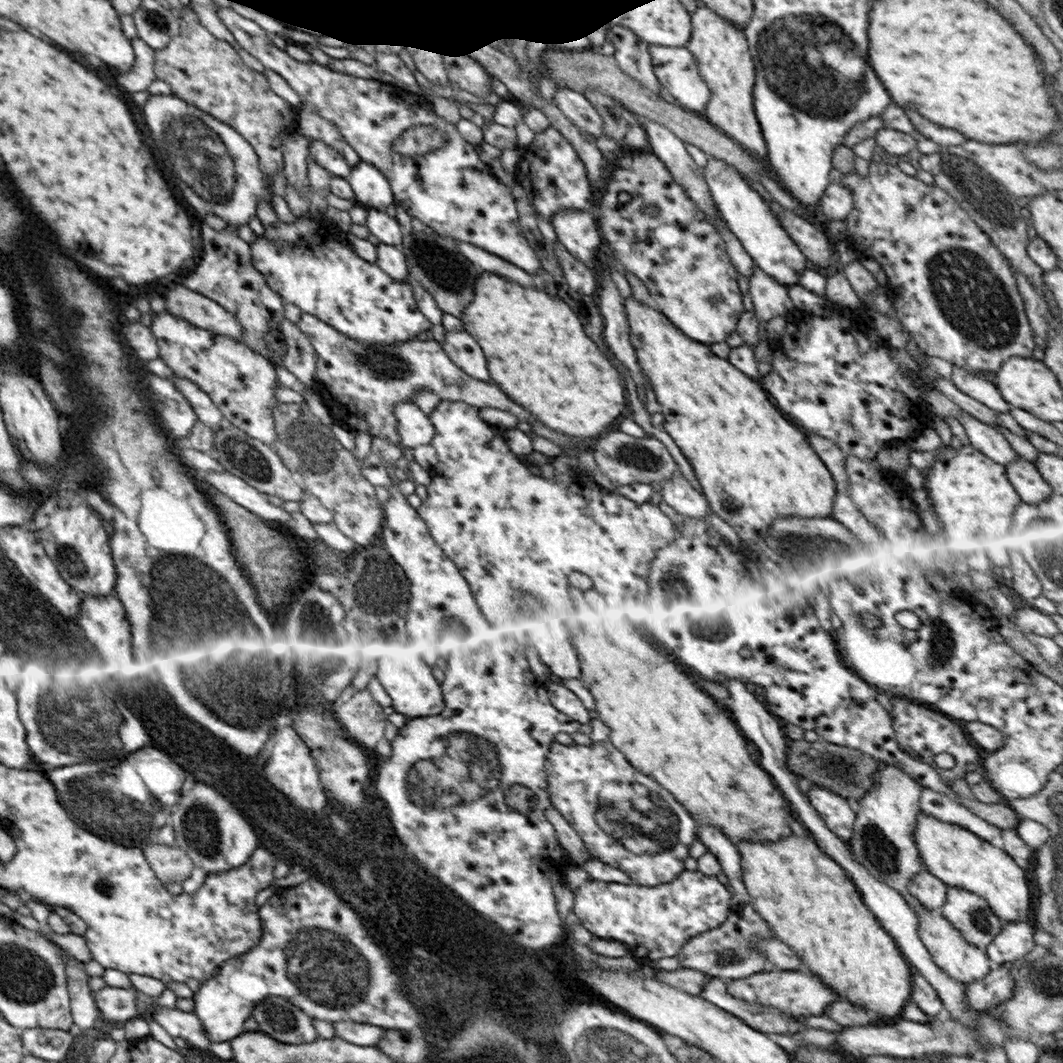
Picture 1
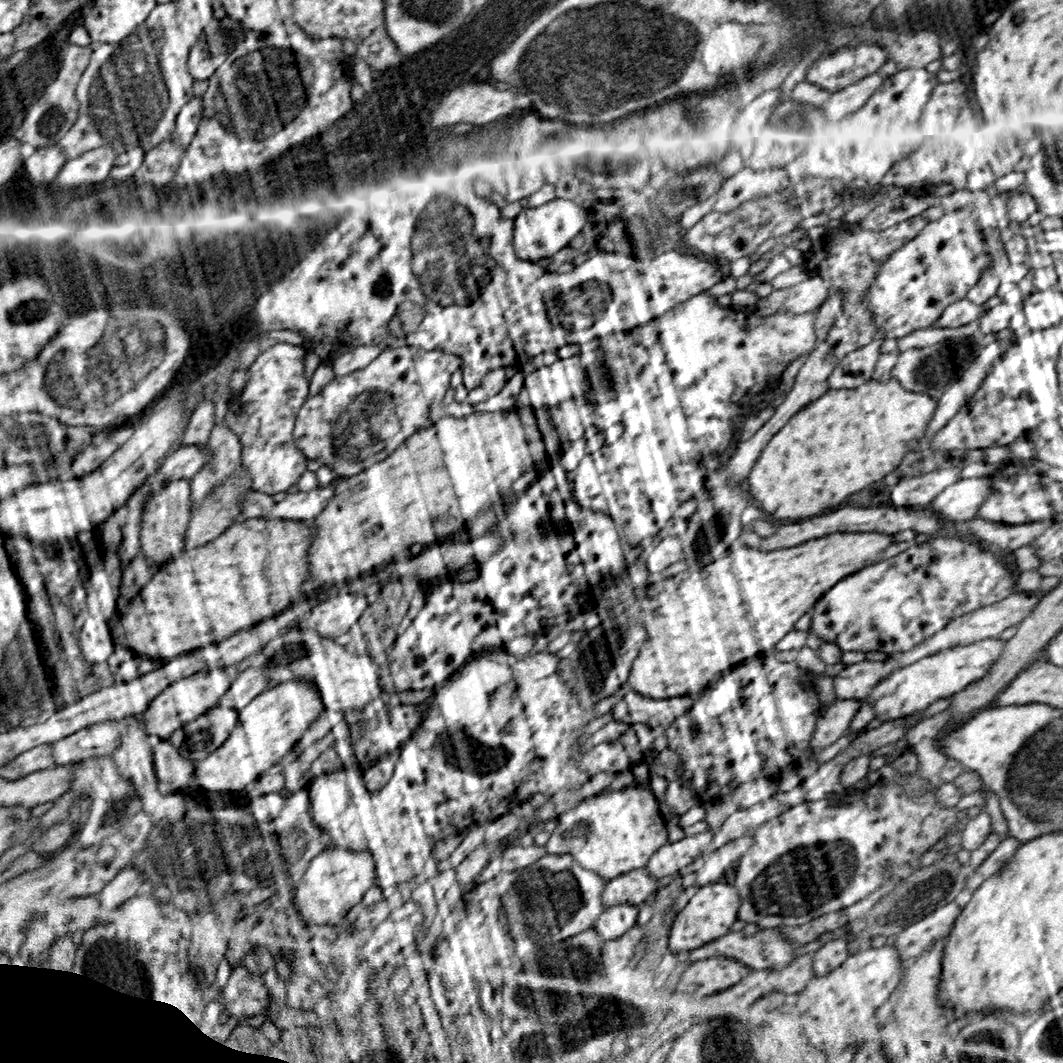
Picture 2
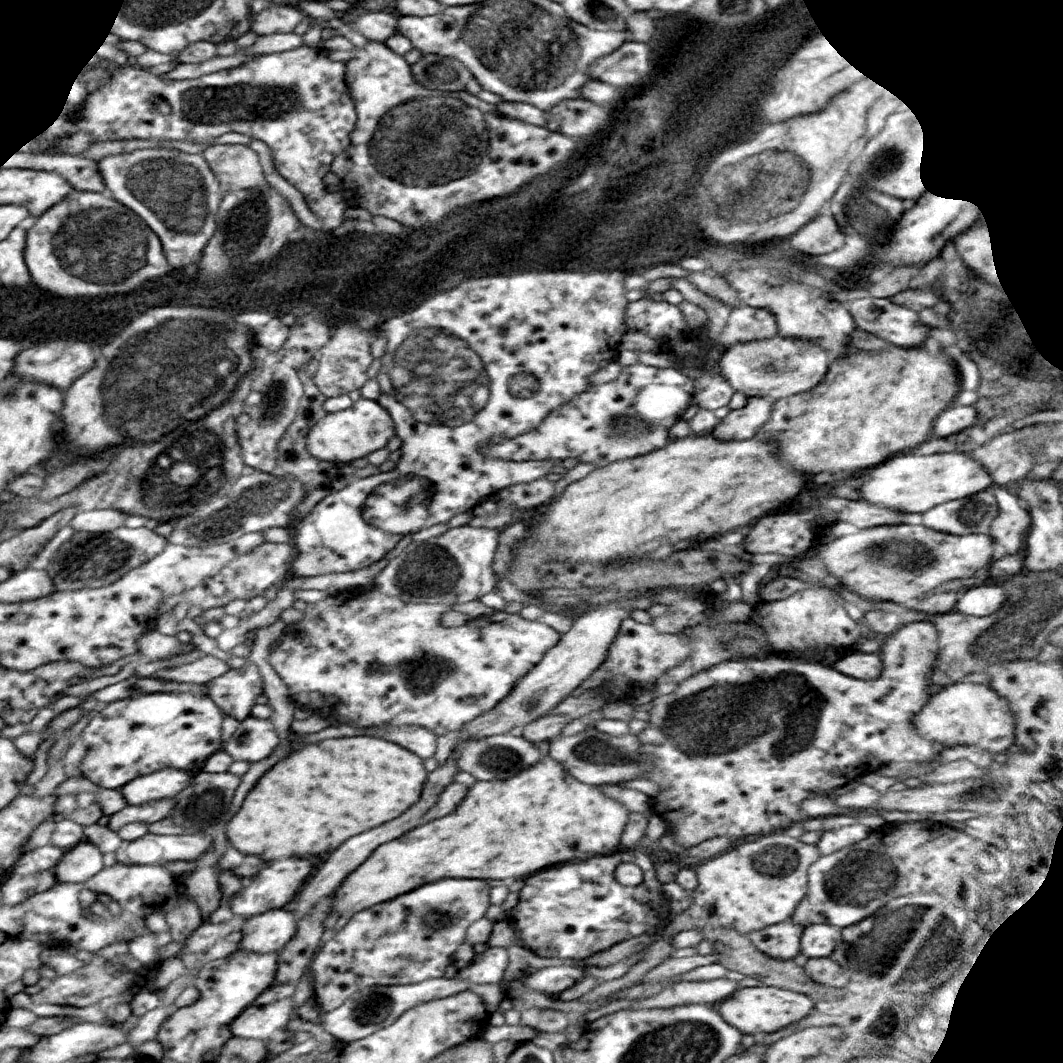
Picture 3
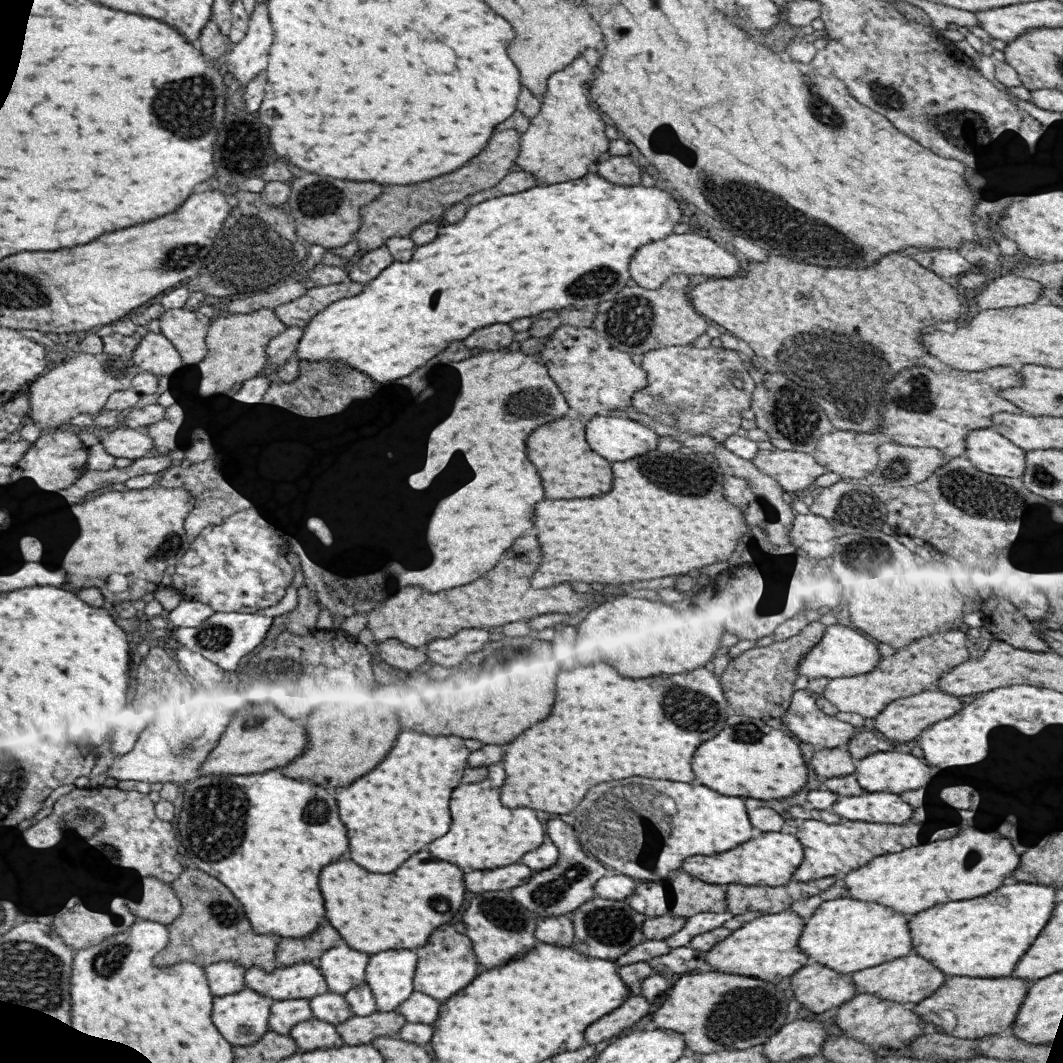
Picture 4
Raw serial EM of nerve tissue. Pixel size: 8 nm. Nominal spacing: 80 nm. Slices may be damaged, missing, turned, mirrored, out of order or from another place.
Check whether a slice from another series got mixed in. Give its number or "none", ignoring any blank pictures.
4

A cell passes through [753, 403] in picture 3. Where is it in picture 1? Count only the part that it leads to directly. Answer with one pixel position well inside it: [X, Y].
[728, 858]

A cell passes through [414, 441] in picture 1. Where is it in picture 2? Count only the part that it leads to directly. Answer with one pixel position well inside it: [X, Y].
[809, 295]

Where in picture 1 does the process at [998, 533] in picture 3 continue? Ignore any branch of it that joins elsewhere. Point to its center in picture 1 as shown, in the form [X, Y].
[1015, 941]

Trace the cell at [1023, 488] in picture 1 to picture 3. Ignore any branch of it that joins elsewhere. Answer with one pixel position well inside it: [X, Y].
[782, 941]

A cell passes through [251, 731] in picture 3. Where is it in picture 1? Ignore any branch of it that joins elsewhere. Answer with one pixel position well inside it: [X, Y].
[463, 352]

